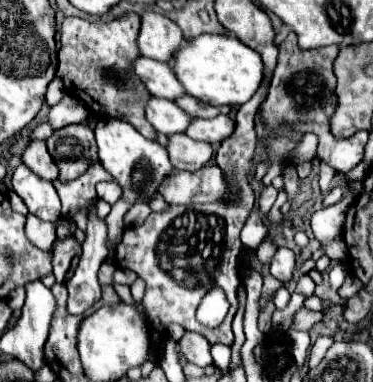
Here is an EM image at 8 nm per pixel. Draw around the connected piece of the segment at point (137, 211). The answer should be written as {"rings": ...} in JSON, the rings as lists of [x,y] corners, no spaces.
{"rings":[[[137,202],[137,204],[133,204],[133,206],[129,208],[129,212],[125,214],[125,226],[141,224],[141,222],[147,218],[149,212],[151,212],[151,208],[149,208],[147,202]]]}

